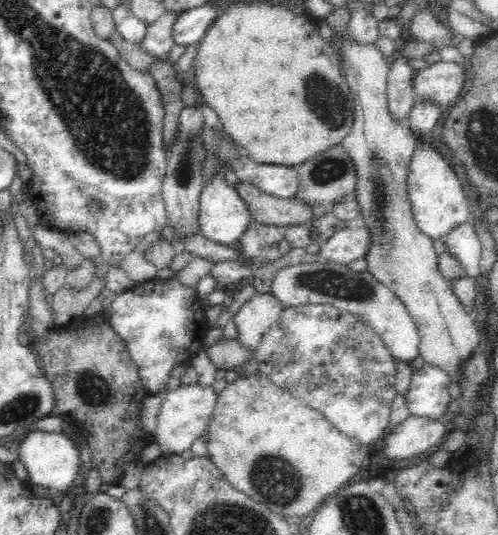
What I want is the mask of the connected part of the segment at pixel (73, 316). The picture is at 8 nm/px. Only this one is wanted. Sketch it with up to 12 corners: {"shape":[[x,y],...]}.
{"shape":[[97,277],[85,289],[62,287],[49,302],[54,328],[82,317],[104,290]]}

